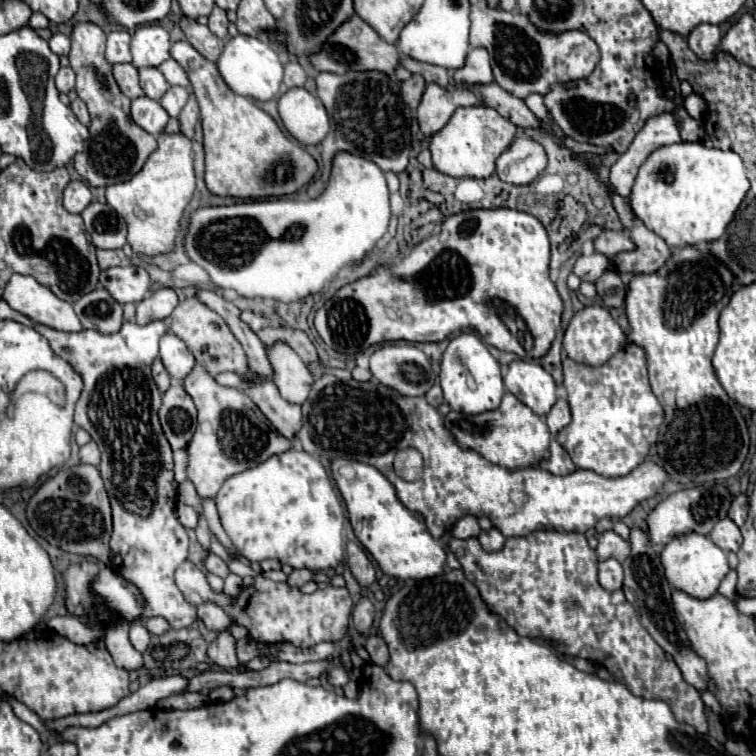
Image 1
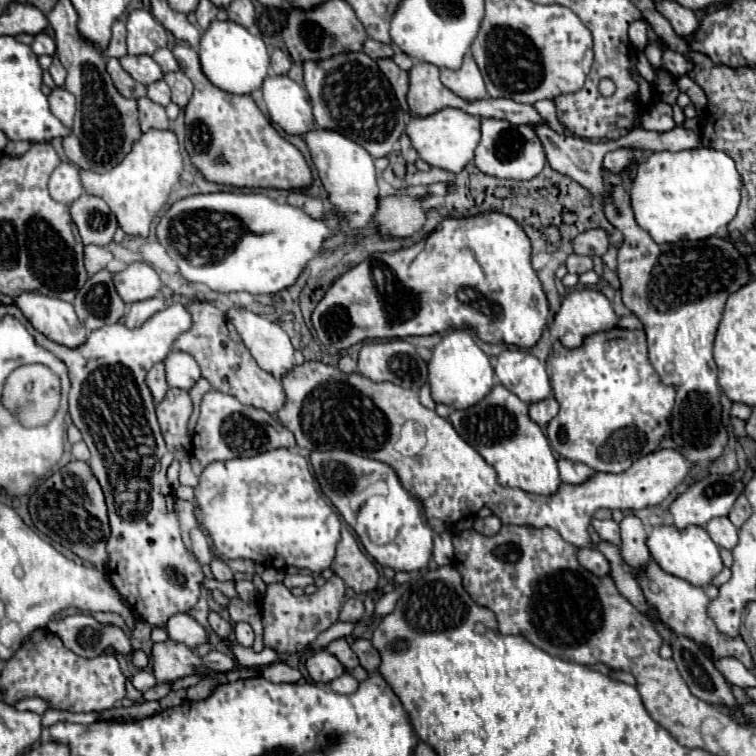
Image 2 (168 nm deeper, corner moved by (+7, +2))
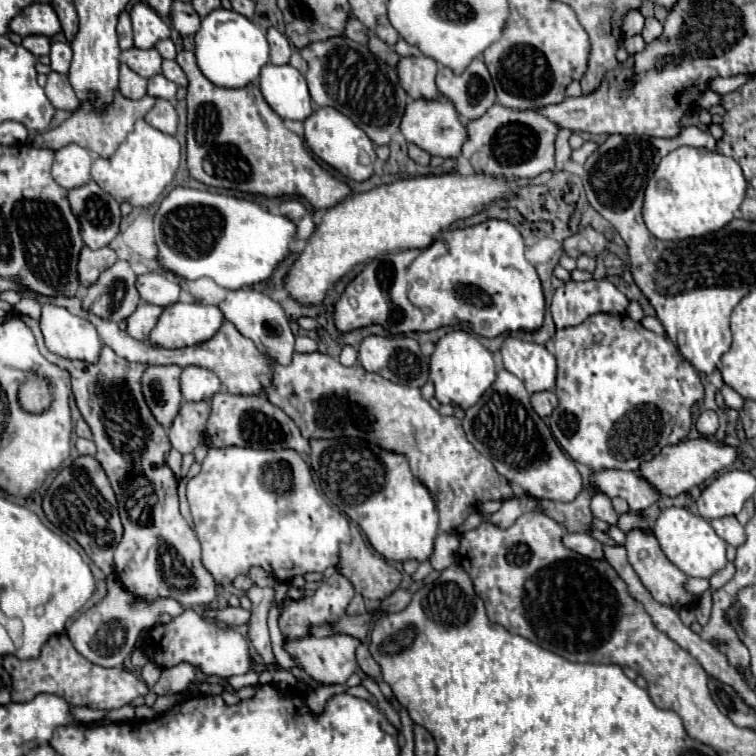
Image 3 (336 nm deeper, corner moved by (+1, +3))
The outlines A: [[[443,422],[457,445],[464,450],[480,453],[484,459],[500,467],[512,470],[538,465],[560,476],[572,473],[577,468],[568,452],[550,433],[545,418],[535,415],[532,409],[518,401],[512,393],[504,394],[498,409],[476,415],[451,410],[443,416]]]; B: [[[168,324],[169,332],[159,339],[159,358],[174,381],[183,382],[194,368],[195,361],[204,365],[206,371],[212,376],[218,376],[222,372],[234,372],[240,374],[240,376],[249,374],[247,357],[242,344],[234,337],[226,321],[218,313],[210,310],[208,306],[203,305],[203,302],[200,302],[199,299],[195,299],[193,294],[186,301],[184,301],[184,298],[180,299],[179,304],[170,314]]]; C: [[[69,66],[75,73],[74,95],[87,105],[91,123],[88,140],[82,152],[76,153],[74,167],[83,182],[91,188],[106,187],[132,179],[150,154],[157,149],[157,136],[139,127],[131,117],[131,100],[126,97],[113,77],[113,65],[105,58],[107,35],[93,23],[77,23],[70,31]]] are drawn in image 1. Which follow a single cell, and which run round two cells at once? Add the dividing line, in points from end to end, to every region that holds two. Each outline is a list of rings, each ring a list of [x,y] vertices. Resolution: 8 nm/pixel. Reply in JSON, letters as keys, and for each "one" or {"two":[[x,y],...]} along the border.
{"A":{"two":[[553,437],[547,447],[548,453],[537,464]]},"B":{"two":[[169,332],[173,332],[187,346],[195,360]]},"C":"one"}

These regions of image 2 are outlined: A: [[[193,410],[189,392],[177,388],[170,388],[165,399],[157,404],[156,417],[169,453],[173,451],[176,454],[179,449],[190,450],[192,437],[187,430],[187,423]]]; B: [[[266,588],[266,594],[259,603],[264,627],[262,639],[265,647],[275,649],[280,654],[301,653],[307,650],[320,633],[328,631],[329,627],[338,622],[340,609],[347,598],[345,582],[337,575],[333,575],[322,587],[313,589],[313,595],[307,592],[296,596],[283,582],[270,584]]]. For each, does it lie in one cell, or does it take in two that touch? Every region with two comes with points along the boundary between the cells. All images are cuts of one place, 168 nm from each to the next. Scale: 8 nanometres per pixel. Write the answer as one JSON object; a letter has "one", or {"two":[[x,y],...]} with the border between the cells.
{"A":"one","B":"one"}

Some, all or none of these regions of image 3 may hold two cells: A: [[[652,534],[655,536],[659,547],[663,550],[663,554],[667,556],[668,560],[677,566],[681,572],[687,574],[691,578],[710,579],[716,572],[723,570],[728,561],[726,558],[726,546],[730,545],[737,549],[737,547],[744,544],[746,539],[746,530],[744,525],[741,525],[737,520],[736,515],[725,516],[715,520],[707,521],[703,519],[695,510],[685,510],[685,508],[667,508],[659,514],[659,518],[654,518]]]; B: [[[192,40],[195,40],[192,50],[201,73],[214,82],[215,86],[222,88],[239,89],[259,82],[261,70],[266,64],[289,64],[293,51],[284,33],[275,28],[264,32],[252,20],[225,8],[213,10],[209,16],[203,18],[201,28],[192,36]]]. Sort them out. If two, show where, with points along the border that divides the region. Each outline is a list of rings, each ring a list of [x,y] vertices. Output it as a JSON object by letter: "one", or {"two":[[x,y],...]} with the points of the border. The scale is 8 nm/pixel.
{"A":{"two":[[710,521],[709,523],[712,528],[728,544]]},"B":{"two":[[265,32],[269,46],[270,62]]}}

